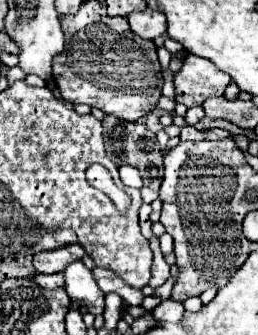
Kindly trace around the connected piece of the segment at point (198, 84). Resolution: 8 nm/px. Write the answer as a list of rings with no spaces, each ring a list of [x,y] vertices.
[[[188,55],[184,59],[182,69],[174,77],[176,103],[184,103],[186,107],[202,105],[210,97],[224,95],[230,77],[216,69],[212,61],[200,59],[196,55]]]

